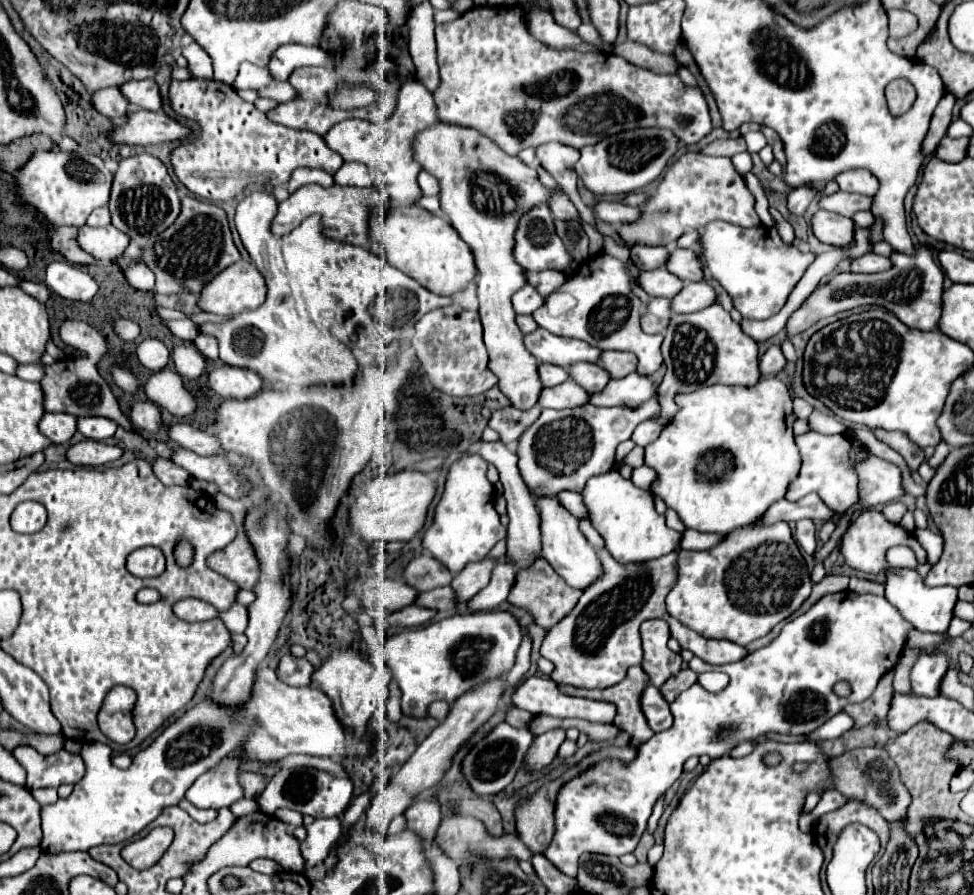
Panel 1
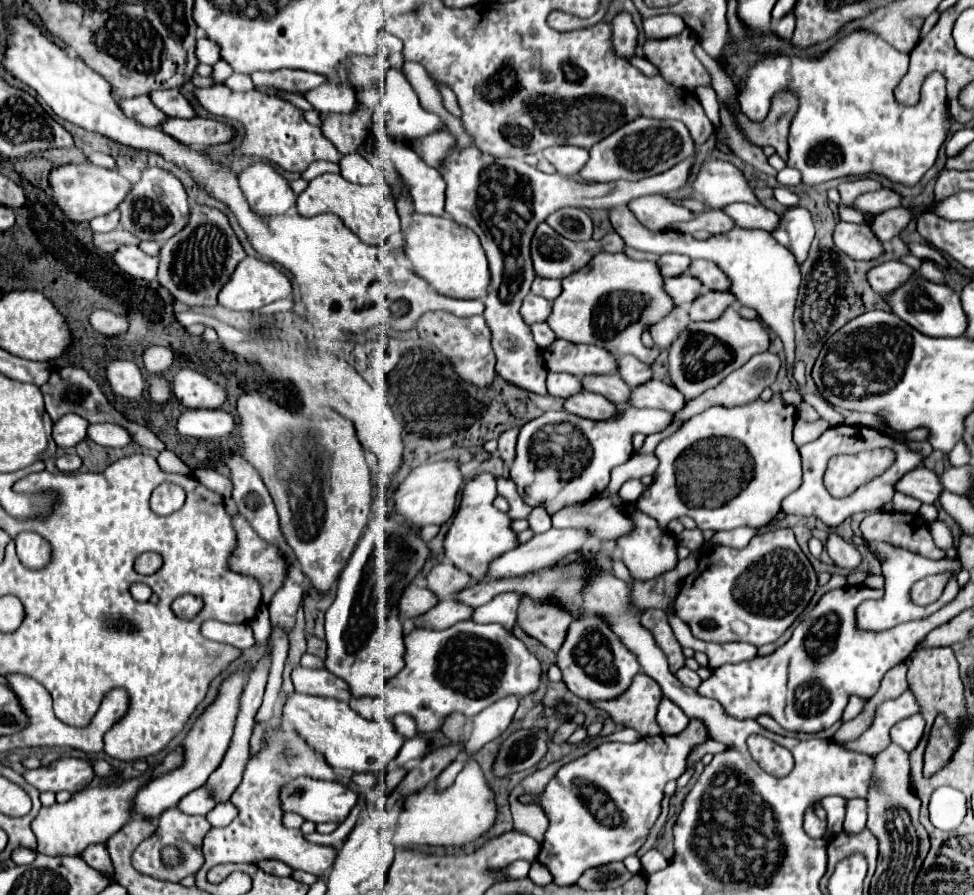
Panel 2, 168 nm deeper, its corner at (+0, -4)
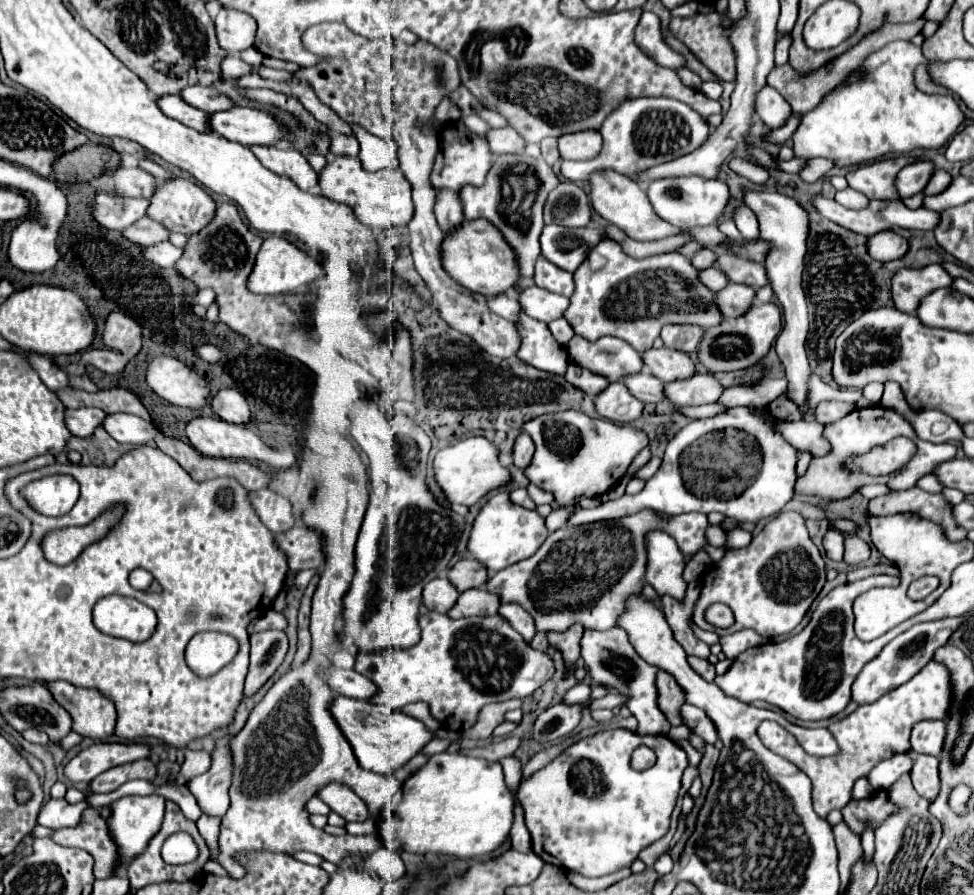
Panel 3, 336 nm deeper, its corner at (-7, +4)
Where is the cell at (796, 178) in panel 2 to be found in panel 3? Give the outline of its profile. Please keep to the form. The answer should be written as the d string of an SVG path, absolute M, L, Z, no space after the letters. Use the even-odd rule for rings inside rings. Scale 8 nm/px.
M810 158L806 166L800 170L800 178L806 182L816 182L825 176L832 168L834 163L825 158Z

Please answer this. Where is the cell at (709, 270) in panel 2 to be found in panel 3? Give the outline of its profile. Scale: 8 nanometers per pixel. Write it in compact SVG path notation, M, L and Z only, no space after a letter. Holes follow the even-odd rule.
M720 254L716 260L716 266L728 276L730 282L746 284L752 288L760 288L760 286L768 284L764 264L760 264L760 262L750 262L746 258L734 256L734 254Z

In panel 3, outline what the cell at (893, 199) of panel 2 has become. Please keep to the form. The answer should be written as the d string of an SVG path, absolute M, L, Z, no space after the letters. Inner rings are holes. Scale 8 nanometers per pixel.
M916 162L916 164L904 166L894 180L894 188L896 188L898 196L904 200L908 196L922 192L924 186L928 184L932 172L934 172L934 166L930 162Z

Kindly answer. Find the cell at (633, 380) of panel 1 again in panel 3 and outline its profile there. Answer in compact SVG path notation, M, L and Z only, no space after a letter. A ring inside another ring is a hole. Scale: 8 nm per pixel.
M694 374L686 380L668 382L664 386L664 394L672 404L678 406L698 406L698 404L712 404L722 394L720 382L710 374Z

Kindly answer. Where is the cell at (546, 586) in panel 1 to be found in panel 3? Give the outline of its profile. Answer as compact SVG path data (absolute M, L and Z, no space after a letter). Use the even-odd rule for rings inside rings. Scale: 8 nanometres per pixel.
M574 624L574 626L570 626L570 628L564 630L564 632L546 632L548 642L550 642L556 650L562 652L562 656L564 656L564 660L566 660L568 666L572 666L572 664L578 660L578 656L580 656L580 646L578 646L578 642L580 642L580 638L582 638L582 630L584 630L582 624Z

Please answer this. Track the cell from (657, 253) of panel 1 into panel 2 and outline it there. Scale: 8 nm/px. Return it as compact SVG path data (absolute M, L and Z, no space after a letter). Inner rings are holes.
M665 254L659 258L659 268L665 278L681 276L689 270L689 266L691 266L691 258L683 254Z

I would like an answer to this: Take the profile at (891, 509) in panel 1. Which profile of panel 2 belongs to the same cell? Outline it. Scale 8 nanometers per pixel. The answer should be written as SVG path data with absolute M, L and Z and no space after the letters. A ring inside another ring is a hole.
M897 492L893 496L893 504L895 504L897 512L917 512L919 506L921 506L919 500L915 500L913 496L903 496L901 492Z

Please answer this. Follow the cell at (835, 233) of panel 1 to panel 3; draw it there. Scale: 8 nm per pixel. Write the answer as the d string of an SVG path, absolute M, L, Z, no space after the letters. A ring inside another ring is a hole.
M882 230L872 236L866 236L866 248L874 260L888 262L902 258L908 252L908 240L892 230Z

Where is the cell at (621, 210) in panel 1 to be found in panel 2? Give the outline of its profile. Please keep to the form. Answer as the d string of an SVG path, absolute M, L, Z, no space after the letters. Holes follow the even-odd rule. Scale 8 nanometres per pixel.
M641 196L629 202L631 212L639 218L649 230L667 230L671 224L689 222L695 218L695 212L687 210L681 204L675 204L669 196Z

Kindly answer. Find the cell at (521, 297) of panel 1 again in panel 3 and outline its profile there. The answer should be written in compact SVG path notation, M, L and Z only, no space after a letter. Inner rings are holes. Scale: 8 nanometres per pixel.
M528 286L520 294L520 306L530 318L550 324L552 320L562 318L564 310L568 308L568 298L554 292L546 292L544 288L538 286Z

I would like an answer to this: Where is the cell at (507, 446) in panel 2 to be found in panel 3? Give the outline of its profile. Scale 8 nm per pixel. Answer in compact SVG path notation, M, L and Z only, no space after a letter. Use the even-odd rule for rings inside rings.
M522 432L516 442L514 442L514 450L512 450L512 456L514 456L514 464L518 468L526 468L530 464L530 458L534 454L534 442L530 440L530 436L526 432Z

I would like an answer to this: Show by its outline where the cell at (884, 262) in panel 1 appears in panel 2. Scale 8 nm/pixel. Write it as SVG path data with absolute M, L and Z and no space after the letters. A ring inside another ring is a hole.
M883 262L869 270L867 280L877 294L887 296L887 292L893 292L899 284L903 284L903 280L909 280L913 274L915 270L903 262Z

